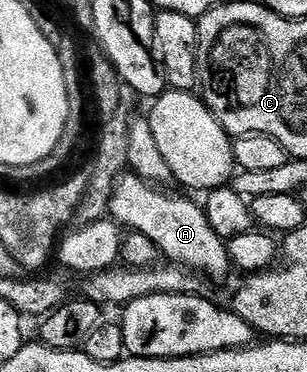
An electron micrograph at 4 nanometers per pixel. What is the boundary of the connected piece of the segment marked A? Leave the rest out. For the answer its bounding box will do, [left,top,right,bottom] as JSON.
[108,174,234,280]

